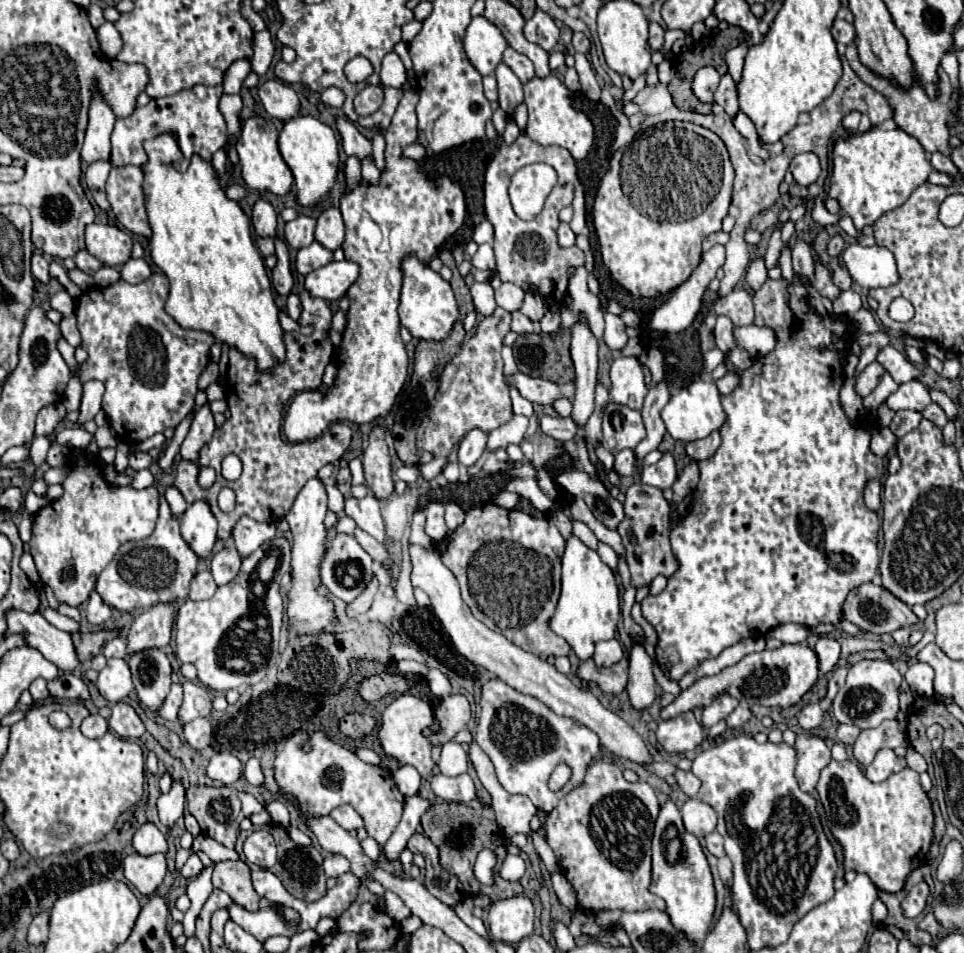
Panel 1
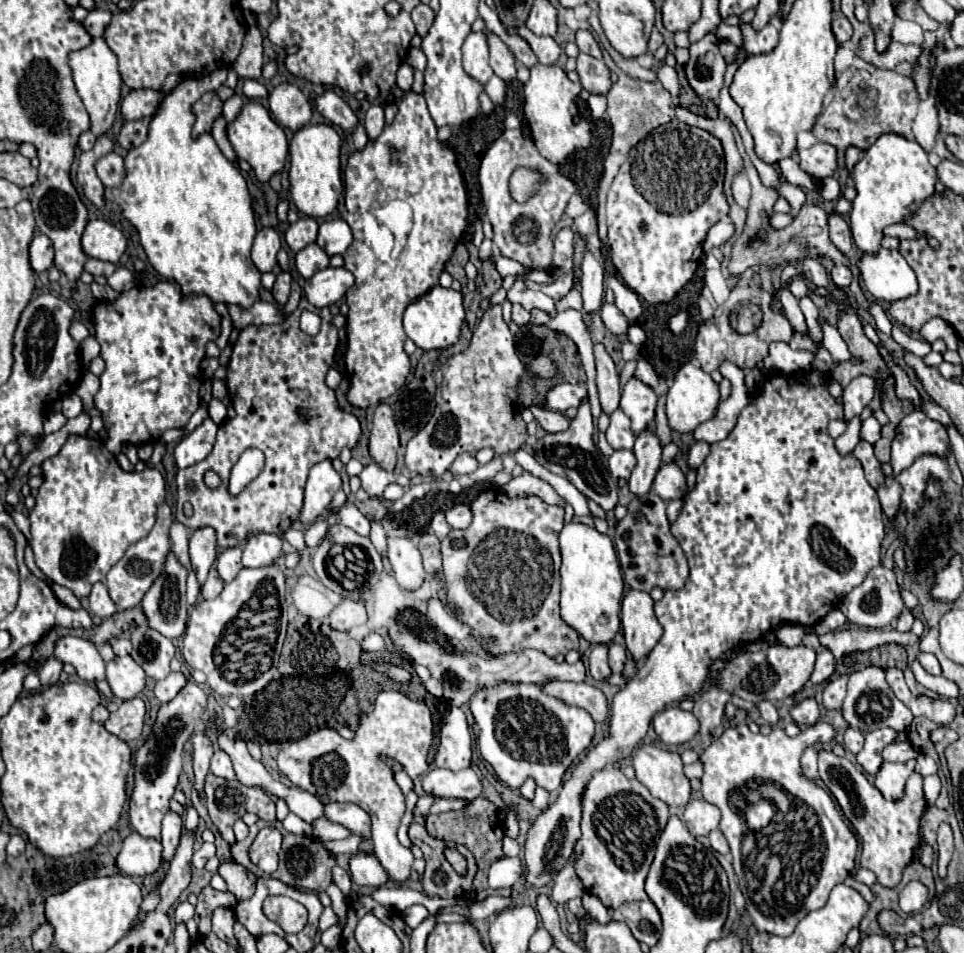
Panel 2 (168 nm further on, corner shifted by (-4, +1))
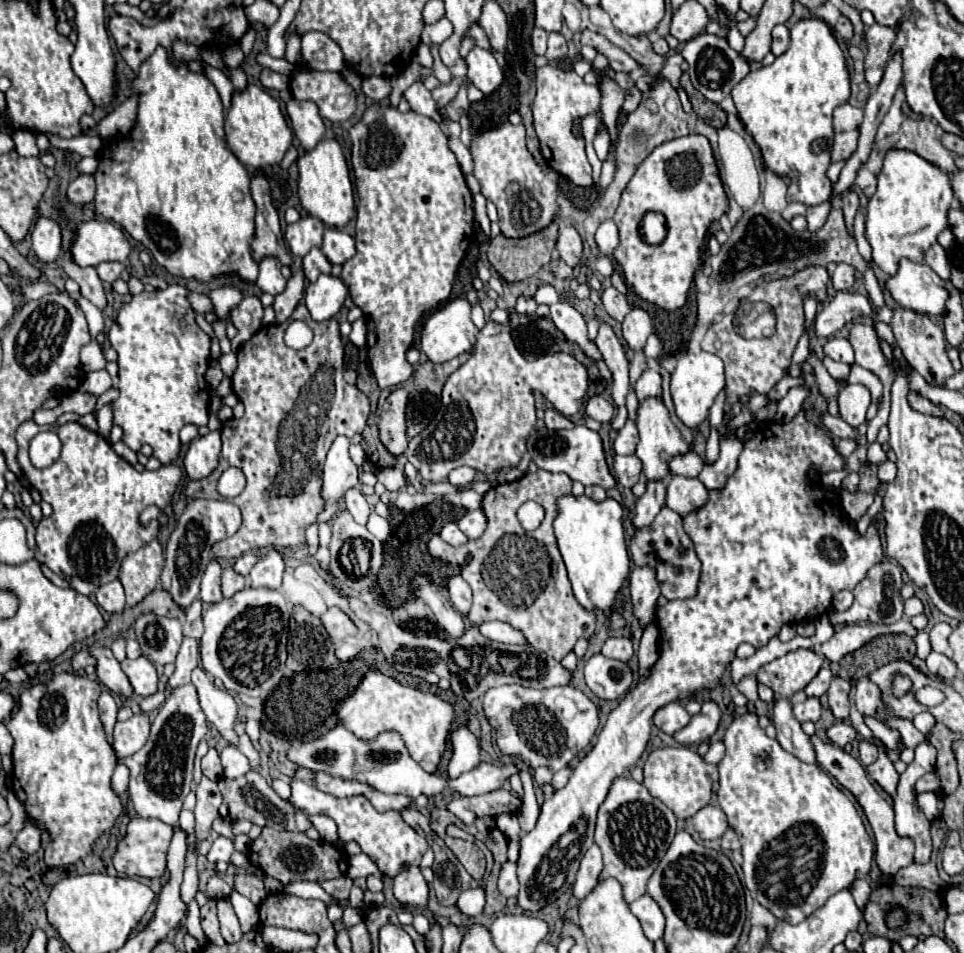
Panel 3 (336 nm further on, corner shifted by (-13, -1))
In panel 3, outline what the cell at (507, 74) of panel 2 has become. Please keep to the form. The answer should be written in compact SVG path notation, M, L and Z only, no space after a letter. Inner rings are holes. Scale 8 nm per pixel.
M486 1L482 7L482 15L478 19L482 29L486 31L492 47L500 53L506 51L506 41L508 41L508 25L506 25L506 15L502 7L496 1Z

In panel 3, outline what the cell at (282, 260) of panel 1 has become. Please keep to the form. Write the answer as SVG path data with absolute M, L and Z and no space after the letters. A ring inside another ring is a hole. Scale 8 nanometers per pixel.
M292 275L288 279L285 290L276 297L274 301L274 313L276 313L276 323L284 323L292 311L296 309L304 296L304 279Z

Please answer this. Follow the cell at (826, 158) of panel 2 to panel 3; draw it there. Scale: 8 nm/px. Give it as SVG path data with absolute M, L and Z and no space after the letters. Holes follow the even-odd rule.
M858 129L854 131L842 131L834 137L834 149L832 149L832 161L848 159L856 151L858 143Z

